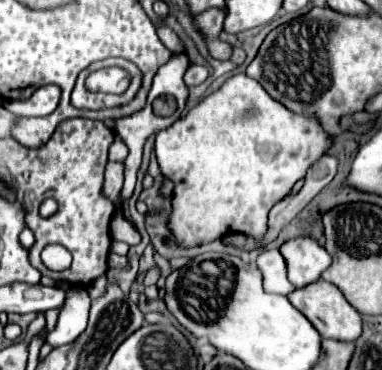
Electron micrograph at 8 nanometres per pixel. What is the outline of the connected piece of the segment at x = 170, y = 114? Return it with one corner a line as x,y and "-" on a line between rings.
183,52
181,54
173,54
171,62
161,66
159,72
155,74
153,86
151,86
151,90
147,94
145,106
139,112
131,114
131,116
121,116
121,118
113,120
115,122
115,126
113,126
115,134
119,134
121,140
129,146
129,156
125,158
125,184
123,184
123,190
121,190
121,196
119,196
119,206
123,206
123,202
127,202
133,196
135,182
137,182
137,172
139,172
141,158
143,158
143,144
147,142
147,138
151,134
157,134
159,130
165,130
175,120
179,120
181,114
183,114
185,102
189,95
188,88
183,80
187,68
189,68
187,54
183,54

